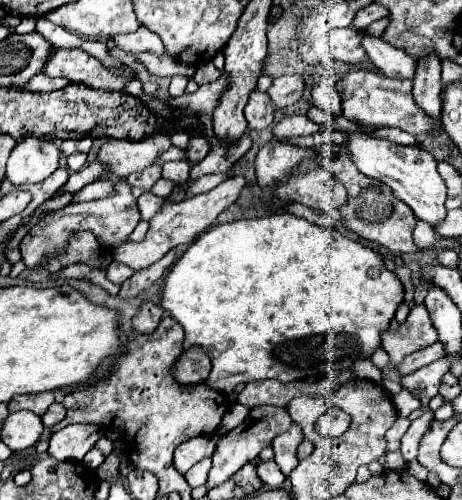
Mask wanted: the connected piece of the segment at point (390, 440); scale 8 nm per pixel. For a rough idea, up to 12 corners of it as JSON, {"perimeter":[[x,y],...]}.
{"perimeter":[[398,418],[387,430],[387,450],[399,450],[411,420]]}

